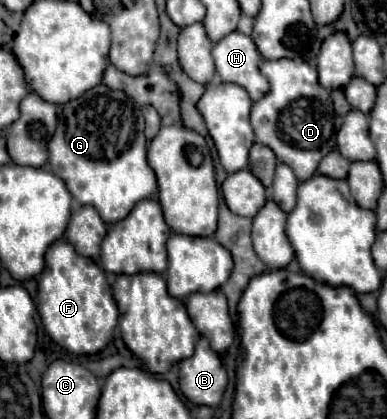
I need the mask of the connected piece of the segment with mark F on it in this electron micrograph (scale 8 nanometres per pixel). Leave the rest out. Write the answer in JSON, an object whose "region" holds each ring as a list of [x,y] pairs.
{"region":[[[59,239],[45,253],[45,271],[39,281],[37,309],[47,335],[63,349],[75,355],[99,353],[113,335],[117,325],[117,305],[111,295],[111,287],[105,279],[105,271],[91,259],[77,255],[75,247]]]}

